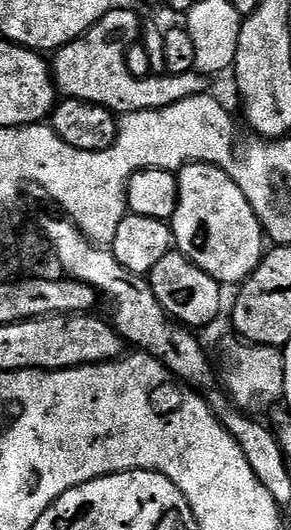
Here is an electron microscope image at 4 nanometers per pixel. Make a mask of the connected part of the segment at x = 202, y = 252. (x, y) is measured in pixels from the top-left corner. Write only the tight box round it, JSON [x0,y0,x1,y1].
[168,164,264,285]

